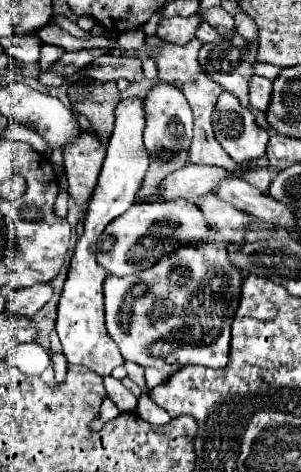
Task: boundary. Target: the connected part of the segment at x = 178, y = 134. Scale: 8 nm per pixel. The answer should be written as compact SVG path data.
M169 83L155 85L145 97L145 117L147 117L147 127L143 139L149 153L189 151L193 137L193 115L191 107L187 105L187 99L183 97L183 93L179 93L177 87Z

